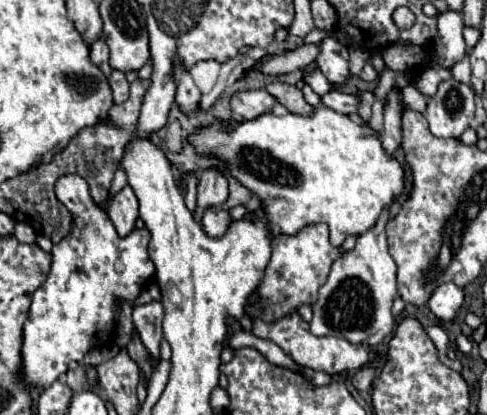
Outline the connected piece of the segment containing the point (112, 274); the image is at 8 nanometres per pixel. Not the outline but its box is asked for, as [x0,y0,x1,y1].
[21,176,155,388]

